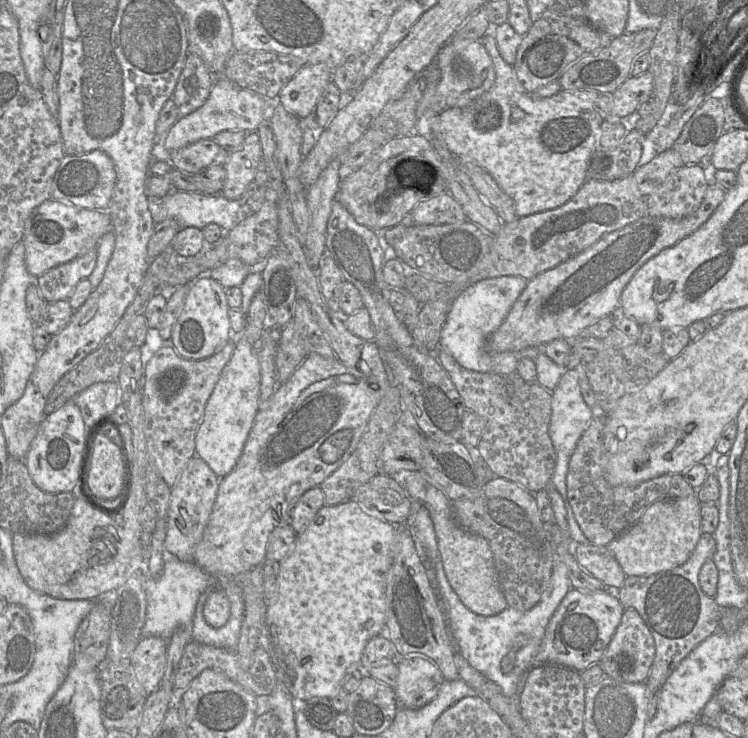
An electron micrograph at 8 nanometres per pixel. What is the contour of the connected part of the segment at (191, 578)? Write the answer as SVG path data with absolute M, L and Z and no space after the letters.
M168 556L160 577L151 578L147 574L144 579L146 619L142 628L142 638L159 636L168 641L178 629L190 628L199 597L206 590L214 589L216 585L217 578L194 562Z

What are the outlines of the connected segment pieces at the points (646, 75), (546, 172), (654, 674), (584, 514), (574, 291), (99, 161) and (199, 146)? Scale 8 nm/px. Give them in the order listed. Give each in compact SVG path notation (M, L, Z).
M649 71L631 76L612 93L612 114L627 117L653 94L653 77Z
M490 31L484 35L481 42L483 43L493 62L495 70L494 84L488 91L481 94L477 99L469 103L467 106L449 108L439 113L437 116L432 117L430 123L431 138L432 140L442 141L447 149L459 159L472 160L486 170L497 182L500 188L512 198L518 217L526 217L531 214L558 208L571 199L587 180L587 167L592 154L597 148L600 147L599 140L602 133L601 125L603 120L599 113L595 110L595 101L600 93L608 92L598 92L596 90L566 91L561 89L557 94L551 97L535 98L534 95L524 91L517 80L513 67L507 64L501 57L497 48L496 40L493 36L493 32Z
M702 532L684 564L651 576L627 576L622 587L616 591L625 609L633 608L639 613L655 641L655 657L645 681L648 720L656 714L658 693L673 670L699 643L719 629L721 608L713 597L703 592L699 583L701 567L706 561L713 560L715 550L713 536Z
M596 413L576 445L567 473L567 496L577 523L588 541L597 546L607 546L634 525L653 503L685 498L697 492L683 474L664 474L635 486L611 485L605 478L607 465L603 442L605 419L605 414Z
M710 185L700 206L690 215L677 219L646 215L619 230L603 235L584 251L528 280L502 324L489 336L487 348L492 352L518 351L530 346L544 346L558 338L571 341L585 334L587 326L605 316L611 316L613 310L620 305L621 293L634 273L650 258L674 246L700 228L723 201L725 194L726 191L719 185Z
M94 150L81 155L65 155L54 175L51 197L67 200L78 208L108 211L115 183L115 166L105 152Z
M200 139L185 147L170 151L173 167L196 174L210 165L224 165L228 152L212 139Z

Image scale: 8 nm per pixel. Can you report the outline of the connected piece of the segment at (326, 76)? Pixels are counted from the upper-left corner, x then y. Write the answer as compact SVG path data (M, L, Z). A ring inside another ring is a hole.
M304 65L281 89L278 101L299 119L315 111L317 101L330 81L333 70L327 65Z

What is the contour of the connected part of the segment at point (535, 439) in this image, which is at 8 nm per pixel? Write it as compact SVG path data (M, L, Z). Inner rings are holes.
M437 349L436 356L461 395L466 410L485 420L477 449L492 473L532 493L552 486L557 455L549 436L551 392L537 382L525 382L517 372L509 375L476 372L462 367L446 351Z

